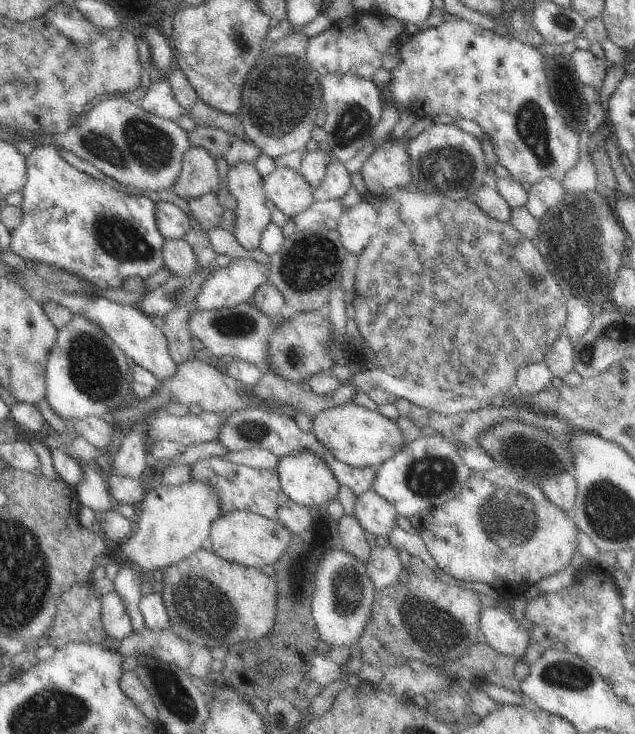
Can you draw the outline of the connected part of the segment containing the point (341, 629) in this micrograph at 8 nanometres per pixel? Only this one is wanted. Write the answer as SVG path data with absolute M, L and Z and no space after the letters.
M334 547L316 567L315 589L311 601L312 616L315 620L319 635L326 645L331 648L349 645L362 636L366 628L375 597L375 586L367 573L367 562L358 560L353 554L340 547Z

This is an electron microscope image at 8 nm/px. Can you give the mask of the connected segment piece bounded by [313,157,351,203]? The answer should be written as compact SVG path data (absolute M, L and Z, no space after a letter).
M331 157L327 173L322 184L313 191L313 198L318 202L341 199L350 188L351 180L345 163Z

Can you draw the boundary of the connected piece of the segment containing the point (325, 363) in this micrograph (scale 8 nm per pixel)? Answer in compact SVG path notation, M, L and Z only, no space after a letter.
M318 310L297 312L294 317L280 322L269 344L269 360L271 370L280 378L294 384L308 380L320 371L332 372L334 364L326 354L329 334L334 331L328 320L320 318Z

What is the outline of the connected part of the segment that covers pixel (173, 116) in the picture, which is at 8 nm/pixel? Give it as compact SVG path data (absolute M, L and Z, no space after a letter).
M168 80L152 83L139 103L149 113L157 114L171 121L178 120L180 116L188 114L178 104Z

